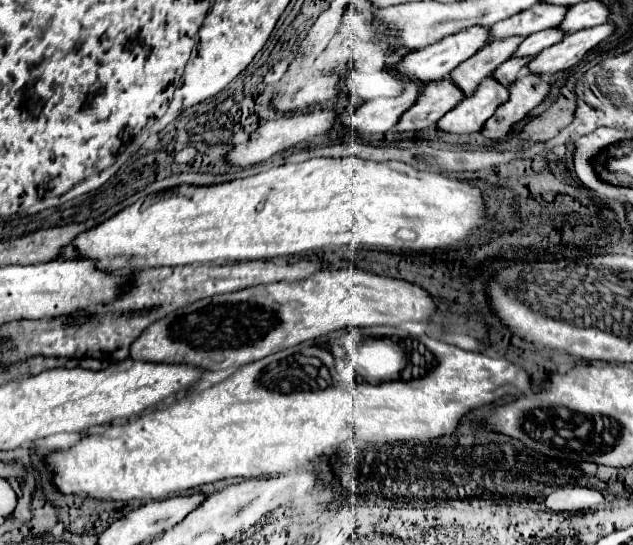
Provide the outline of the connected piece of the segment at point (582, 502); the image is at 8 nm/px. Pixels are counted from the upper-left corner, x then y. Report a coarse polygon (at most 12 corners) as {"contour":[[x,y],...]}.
{"contour":[[559,487],[545,499],[551,511],[599,507],[603,495],[587,487]]}

